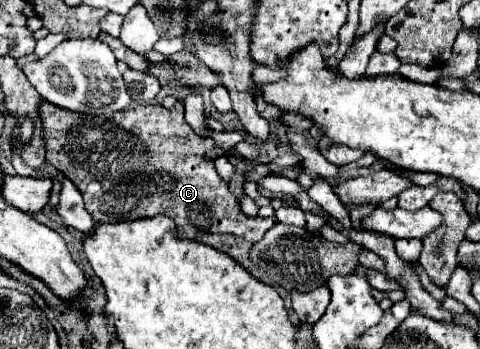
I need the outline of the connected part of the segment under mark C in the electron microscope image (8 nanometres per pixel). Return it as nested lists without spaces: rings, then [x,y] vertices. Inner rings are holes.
[[[41,99],[39,103],[39,121],[41,121],[41,127],[43,127],[43,139],[45,139],[45,159],[57,167],[67,179],[71,179],[75,183],[75,187],[83,193],[85,197],[85,203],[87,203],[87,211],[91,213],[91,217],[95,221],[101,221],[101,223],[121,223],[121,221],[127,221],[127,219],[143,219],[143,217],[153,217],[157,213],[161,215],[167,215],[175,221],[177,225],[177,231],[181,237],[185,239],[195,239],[199,233],[235,233],[235,235],[243,235],[247,237],[249,241],[259,241],[267,229],[271,229],[275,223],[277,223],[277,217],[247,217],[237,199],[233,197],[233,193],[229,191],[229,185],[217,175],[213,163],[207,163],[203,159],[203,155],[215,147],[215,141],[213,139],[203,139],[199,137],[189,125],[187,121],[183,119],[183,103],[179,101],[173,109],[165,109],[163,105],[143,105],[143,103],[137,103],[135,109],[125,109],[125,111],[117,111],[117,113],[111,113],[109,117],[89,117],[89,115],[83,115],[83,113],[73,113],[73,111],[67,111],[67,109],[61,109],[45,99]]]

